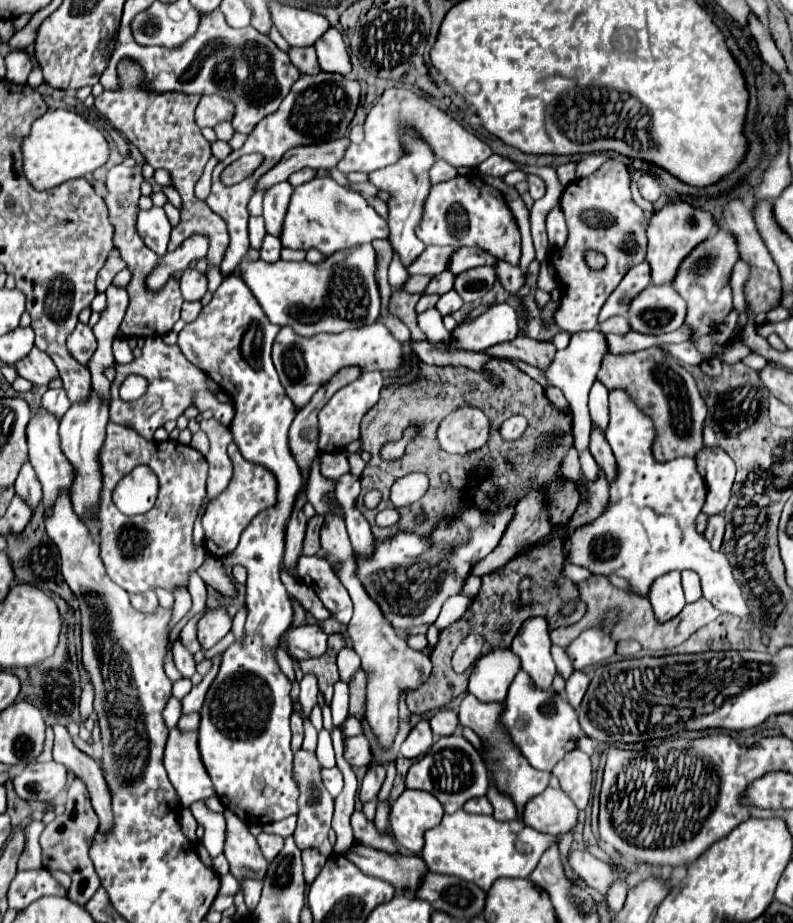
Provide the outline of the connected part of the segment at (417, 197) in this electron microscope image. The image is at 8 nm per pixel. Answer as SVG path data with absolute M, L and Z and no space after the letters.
M402 128L400 130L400 138L406 140L404 144L404 154L402 158L396 162L396 164L390 164L382 170L376 170L370 174L370 182L376 184L380 190L388 192L390 194L390 208L388 208L388 228L390 228L390 244L392 244L392 250L394 254L400 256L402 264L408 268L422 252L424 252L424 242L416 236L416 226L420 224L422 220L422 210L424 210L424 200L428 198L430 194L430 188L432 188L432 182L430 182L430 168L434 166L436 158L434 158L434 152L432 148L428 146L426 140L418 138L416 130L412 128Z

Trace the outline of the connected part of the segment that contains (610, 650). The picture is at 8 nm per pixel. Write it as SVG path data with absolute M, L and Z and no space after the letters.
M609 612L604 620L604 628L590 628L586 632L582 632L568 648L568 656L574 662L576 670L582 670L586 666L592 664L600 664L602 660L608 660L614 652L616 652L616 642L608 636L608 628L612 626L612 622L616 620L618 613Z

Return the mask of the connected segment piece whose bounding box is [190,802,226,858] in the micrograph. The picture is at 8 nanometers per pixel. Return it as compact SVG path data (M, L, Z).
M194 802L190 806L192 814L199 825L204 828L204 846L210 852L210 856L222 854L224 840L226 840L226 823L222 813L214 813L208 809L204 802Z

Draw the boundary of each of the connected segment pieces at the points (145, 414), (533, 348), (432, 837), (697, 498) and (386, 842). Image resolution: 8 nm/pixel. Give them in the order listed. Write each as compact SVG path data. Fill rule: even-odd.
M160 336L146 338L146 344L142 348L140 358L136 358L130 364L118 364L116 366L116 380L112 382L110 398L112 398L110 400L110 420L116 422L116 424L124 424L124 426L134 428L146 440L152 440L154 432L160 426L164 426L164 422L176 420L188 406L196 406L200 412L212 410L216 420L222 422L224 426L228 426L232 422L232 418L234 418L234 406L218 402L216 394L208 386L206 374L202 374L198 368L194 368L194 364L190 364L184 358L184 354L178 350L178 346L164 344ZM130 374L138 374L138 376L146 378L148 380L148 388L138 400L126 402L126 400L120 398L118 390L120 390L122 382Z
M518 336L514 342L492 346L490 350L486 350L486 354L522 358L532 362L534 366L548 366L556 354L556 346L552 342L536 342L526 336Z
M458 810L454 814L446 814L438 826L424 832L422 860L426 862L428 870L438 874L454 874L474 882L482 890L488 890L494 880L504 876L528 878L540 856L554 844L554 840L556 836L536 832L520 820L498 822L492 816Z
M610 390L609 422L605 434L616 456L618 474L610 482L610 500L600 518L576 528L568 536L568 562L578 564L592 574L615 574L629 582L630 590L638 596L648 596L652 582L670 570L694 570L702 582L702 596L712 602L720 612L738 616L740 620L754 620L752 610L744 598L740 584L732 576L732 566L724 552L712 550L710 542L696 532L696 518L702 512L706 498L706 484L696 470L694 458L682 456L670 462L656 462L652 456L652 444L656 440L656 428L650 416L646 416L626 390Z
M362 810L352 814L352 830L354 830L354 838L358 838L360 844L364 846L374 846L378 850L384 850L388 854L398 854L398 848L394 846L392 838L388 834L382 834L374 822L370 822Z

